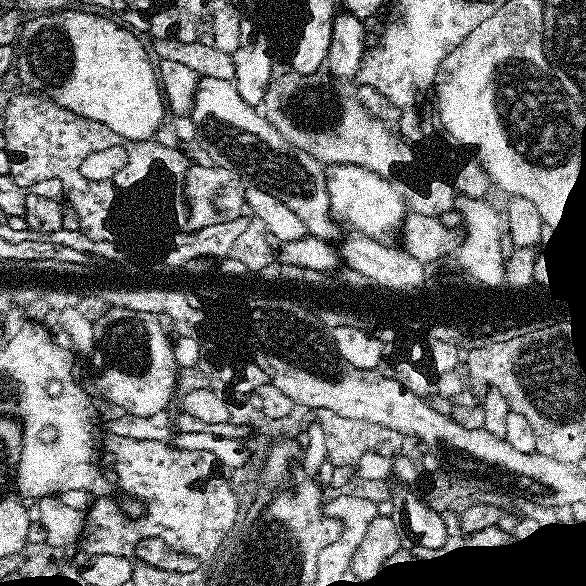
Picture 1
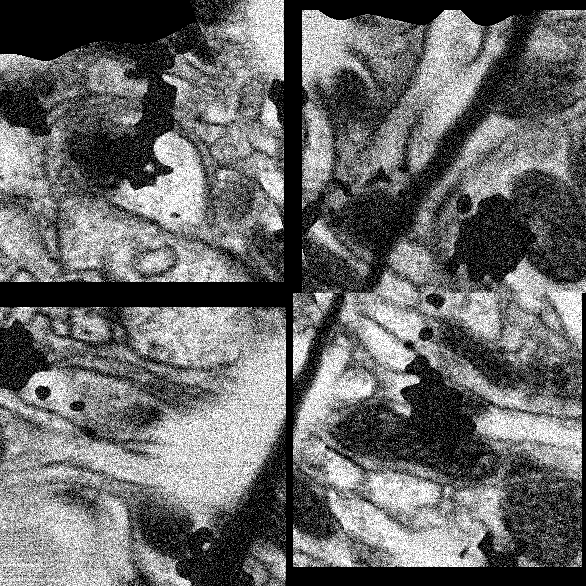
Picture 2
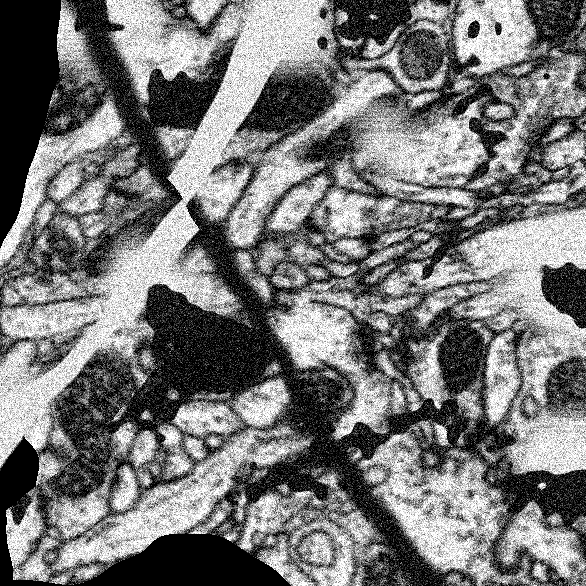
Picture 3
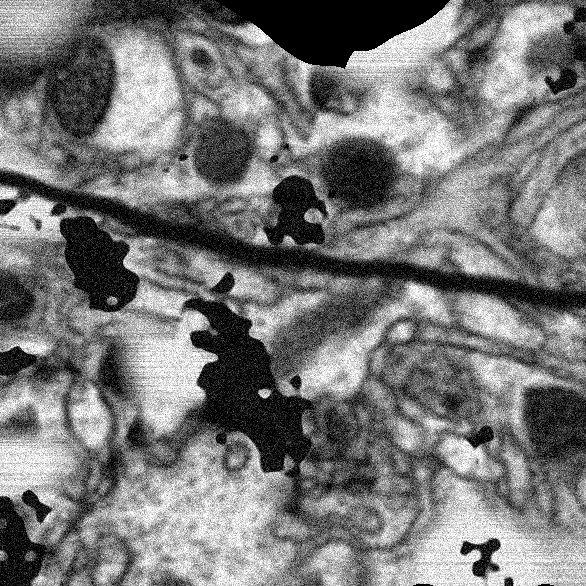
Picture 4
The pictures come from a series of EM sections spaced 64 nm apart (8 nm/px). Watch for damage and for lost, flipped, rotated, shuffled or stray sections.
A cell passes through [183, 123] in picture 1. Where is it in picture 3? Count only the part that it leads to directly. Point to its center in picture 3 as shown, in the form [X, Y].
[420, 100]

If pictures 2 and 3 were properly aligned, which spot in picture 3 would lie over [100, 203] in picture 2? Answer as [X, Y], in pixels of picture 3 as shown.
[555, 52]

